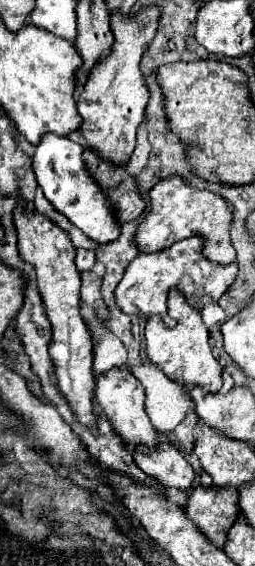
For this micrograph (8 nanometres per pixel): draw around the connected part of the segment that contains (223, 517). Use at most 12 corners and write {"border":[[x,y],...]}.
{"border":[[195,487],[187,517],[219,549],[237,519],[237,489]]}

